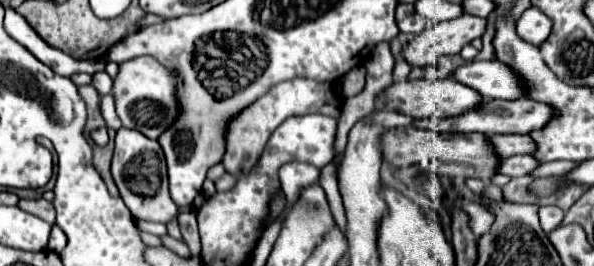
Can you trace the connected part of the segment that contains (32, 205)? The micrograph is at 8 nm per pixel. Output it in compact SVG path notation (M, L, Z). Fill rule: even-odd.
M39 198L39 200L19 200L17 206L21 210L25 210L25 212L31 212L31 214L39 216L41 220L47 220L49 224L53 224L53 220L55 220L55 208L45 198Z

